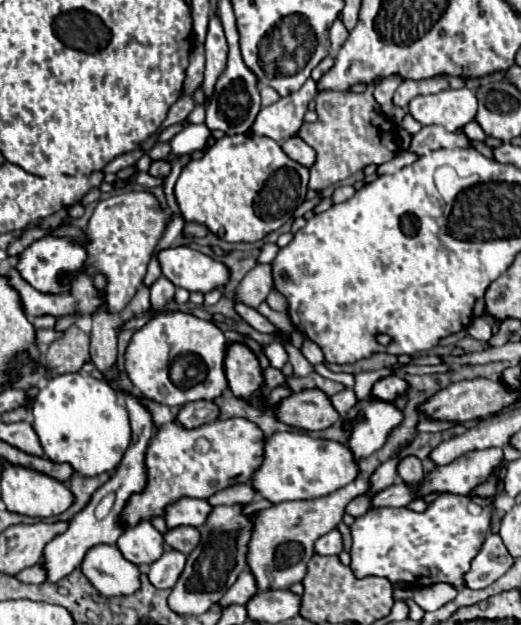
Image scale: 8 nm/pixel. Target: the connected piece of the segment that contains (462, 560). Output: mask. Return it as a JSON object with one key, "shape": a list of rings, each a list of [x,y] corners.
{"shape":[[[442,494],[428,504],[428,510],[418,514],[410,508],[370,508],[364,516],[356,518],[350,526],[352,532],[352,564],[350,568],[358,578],[384,576],[390,582],[406,582],[410,588],[430,586],[436,582],[450,582],[456,588],[464,586],[464,572],[470,568],[472,558],[478,554],[488,530],[492,502],[486,498],[468,498],[456,494]]]}

